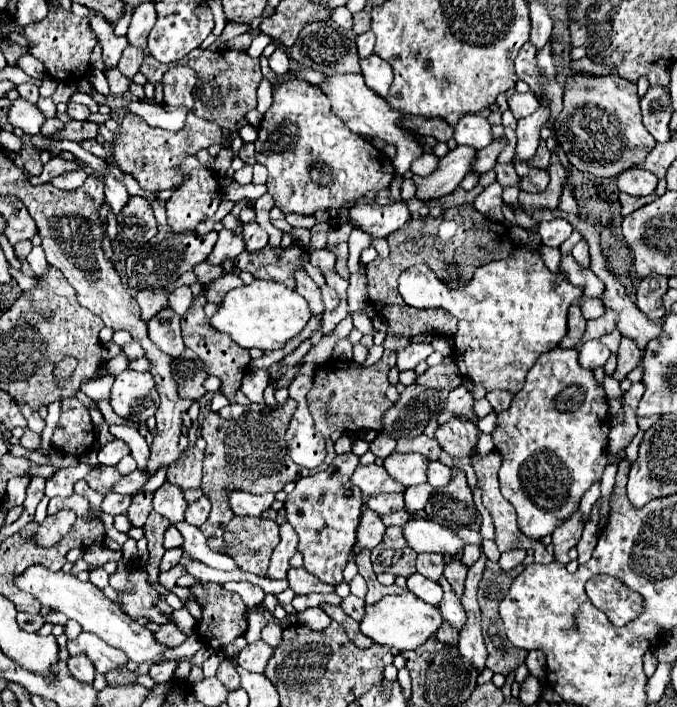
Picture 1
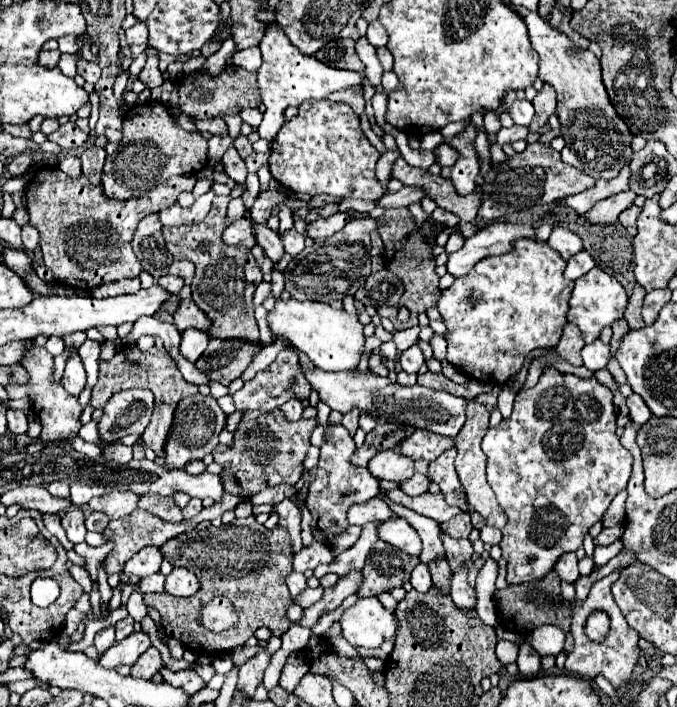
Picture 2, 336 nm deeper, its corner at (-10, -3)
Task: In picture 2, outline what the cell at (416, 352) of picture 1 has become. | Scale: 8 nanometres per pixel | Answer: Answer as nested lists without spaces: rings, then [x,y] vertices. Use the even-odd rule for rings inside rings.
[[[414,344],[402,352],[400,364],[402,364],[404,372],[418,372],[420,370],[420,366],[424,364],[424,356],[422,356],[422,350],[418,348],[418,344]]]

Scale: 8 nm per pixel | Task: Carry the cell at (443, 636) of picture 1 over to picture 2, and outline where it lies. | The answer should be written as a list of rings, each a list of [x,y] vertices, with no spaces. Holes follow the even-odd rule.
[[[436,560],[436,564],[428,564],[428,566],[430,566],[432,582],[448,594],[448,588],[450,588],[450,576],[452,576],[452,570],[450,570],[448,562],[446,562],[446,560]]]

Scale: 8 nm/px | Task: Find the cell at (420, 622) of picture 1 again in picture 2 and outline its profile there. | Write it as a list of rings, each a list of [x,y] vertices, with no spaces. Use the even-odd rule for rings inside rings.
[[[360,598],[354,606],[344,610],[340,628],[342,636],[352,646],[378,648],[384,640],[390,640],[396,634],[398,622],[378,598]]]

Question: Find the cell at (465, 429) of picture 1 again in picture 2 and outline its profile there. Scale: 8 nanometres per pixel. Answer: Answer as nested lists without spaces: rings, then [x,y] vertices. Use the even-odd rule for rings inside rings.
[[[414,430],[408,438],[404,438],[398,444],[398,450],[404,456],[410,456],[412,460],[436,460],[444,450],[452,448],[454,440],[444,438],[444,436],[436,436],[434,432],[426,432],[426,430]]]

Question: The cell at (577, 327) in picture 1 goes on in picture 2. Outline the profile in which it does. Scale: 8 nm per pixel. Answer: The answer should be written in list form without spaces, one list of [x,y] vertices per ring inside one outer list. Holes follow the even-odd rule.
[[[566,324],[562,338],[558,342],[558,346],[554,348],[556,354],[560,354],[564,360],[568,360],[574,366],[582,366],[582,358],[580,358],[580,350],[584,346],[584,340],[580,336],[580,330],[574,324]]]

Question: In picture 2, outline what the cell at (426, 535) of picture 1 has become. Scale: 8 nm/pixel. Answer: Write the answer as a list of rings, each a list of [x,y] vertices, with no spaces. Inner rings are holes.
[[[404,518],[384,520],[378,526],[378,538],[412,556],[420,556],[420,552],[422,552],[422,544],[420,544],[416,530]]]

